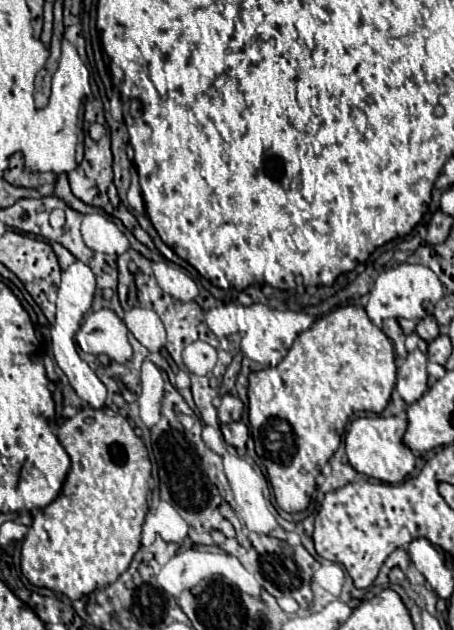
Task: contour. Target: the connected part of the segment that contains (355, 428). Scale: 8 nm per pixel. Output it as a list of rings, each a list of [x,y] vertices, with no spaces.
[[[358,417],[350,423],[350,429],[344,437],[346,455],[350,465],[368,477],[374,477],[384,483],[400,483],[414,469],[416,457],[404,447],[402,435],[406,431],[406,421],[400,417]]]

